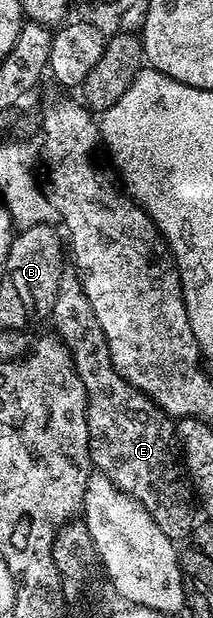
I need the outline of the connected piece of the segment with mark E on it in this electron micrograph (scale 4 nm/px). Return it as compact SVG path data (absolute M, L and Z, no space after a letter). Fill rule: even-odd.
M64 269L57 284L57 300L49 319L54 333L67 346L75 365L75 375L87 393L87 431L91 437L89 453L94 469L108 477L113 485L136 498L149 512L165 536L180 540L197 525L197 498L184 471L175 467L171 455L172 419L147 395L134 390L113 368L109 344L74 269Z

